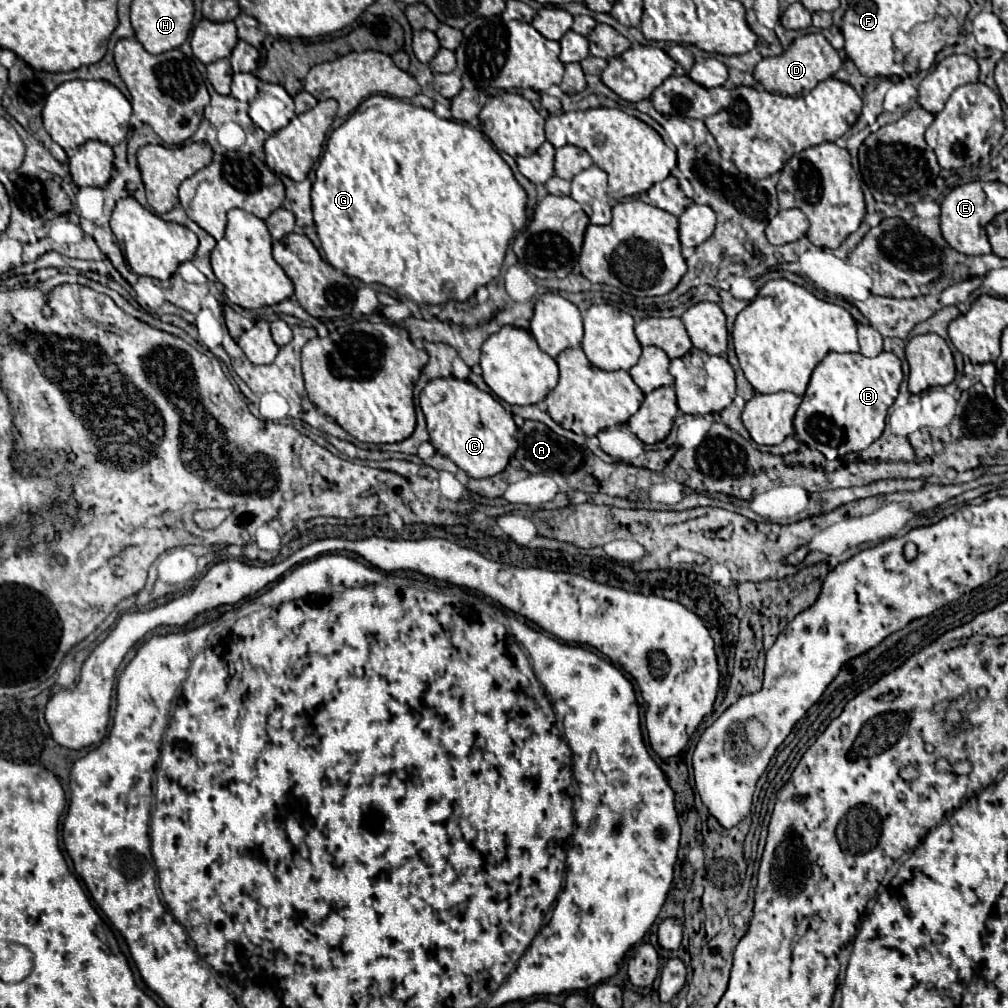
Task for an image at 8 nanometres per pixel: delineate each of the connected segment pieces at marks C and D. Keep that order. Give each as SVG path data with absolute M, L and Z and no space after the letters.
M437 378L431 380L423 392L419 394L419 404L427 420L427 430L431 436L431 444L435 450L449 460L453 460L461 470L465 470L471 478L489 478L499 474L507 464L509 458L513 456L517 448L517 440L513 438L517 434L517 426L513 422L511 412L507 412L499 400L495 400L489 392L479 390L475 384L467 380L457 380L457 378Z
M805 34L791 42L791 46L771 58L763 58L753 72L753 78L767 90L767 92L779 92L789 96L805 96L811 92L819 82L831 78L841 68L841 58L837 50L825 40L823 34Z

